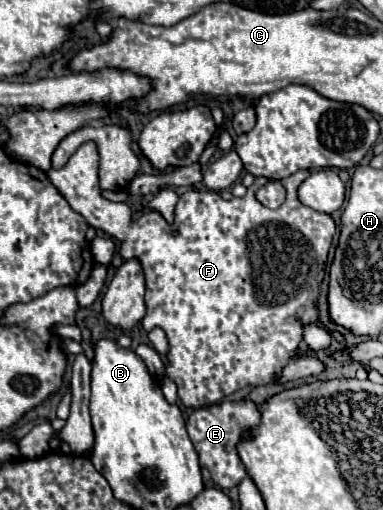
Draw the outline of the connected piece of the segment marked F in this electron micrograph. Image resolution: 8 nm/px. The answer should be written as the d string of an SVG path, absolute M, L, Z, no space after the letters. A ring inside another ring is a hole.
M94 143L82 145L60 171L50 169L48 177L62 193L68 205L80 213L86 223L118 241L122 261L138 259L146 279L146 315L144 329L160 327L168 337L166 377L178 387L178 397L186 407L208 407L248 385L268 385L274 375L296 357L302 339L304 321L316 321L318 285L324 279L324 267L332 237L334 219L304 207L296 195L310 171L298 171L282 181L288 195L282 207L268 209L256 201L254 193L266 179L258 177L240 199L222 199L214 191L186 191L176 205L174 223L166 223L156 211L144 213L136 221L126 219L126 203L112 203L100 195L98 187L98 151Z

